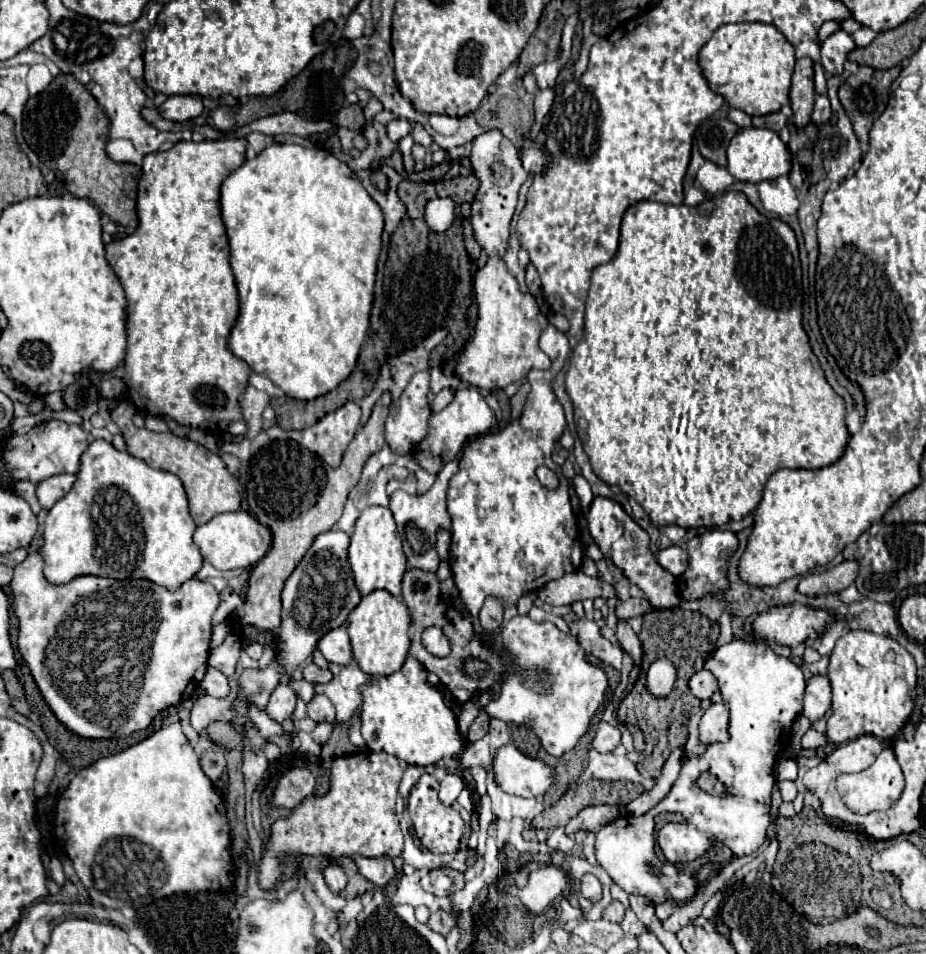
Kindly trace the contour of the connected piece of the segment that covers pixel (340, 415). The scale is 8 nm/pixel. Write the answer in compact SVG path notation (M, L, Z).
M349 401L307 429L285 431L279 425L275 425L267 433L273 439L293 439L301 447L323 457L327 465L339 467L347 445L355 437L355 431L359 427L359 419L361 419L359 405Z

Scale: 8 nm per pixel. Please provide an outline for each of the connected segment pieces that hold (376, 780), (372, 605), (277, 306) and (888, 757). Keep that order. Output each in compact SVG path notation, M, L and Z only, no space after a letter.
M365 751L343 755L333 761L331 769L331 789L327 795L317 797L313 803L301 803L291 809L291 815L285 819L277 819L271 827L271 839L267 845L267 853L263 855L259 867L259 883L263 889L273 889L279 881L279 855L323 855L323 857L339 857L339 855L363 855L363 857L381 857L389 855L391 859L401 855L403 851L403 833L399 827L399 819L395 815L395 797L401 781L403 769L399 759L387 755L385 751Z
M373 591L347 617L347 631L351 637L353 659L363 673L373 677L391 675L401 669L409 651L409 611L407 605L387 591Z
M273 143L265 147L255 159L247 159L237 171L233 171L221 185L221 215L229 237L231 247L231 269L235 275L237 291L239 291L239 317L229 333L227 345L231 353L243 359L255 373L269 377L277 387L281 387L293 399L317 399L333 391L343 379L349 377L353 371L359 349L365 341L369 329L369 311L373 303L373 285L375 285L375 271L377 259L381 251L381 233L383 233L383 213L379 205L369 197L365 187L361 185L359 177L335 155L325 151L322 147L303 147L295 143Z
M887 743L887 749L878 755L876 761L867 769L857 773L857 775L839 775L837 777L837 787L841 793L841 799L847 803L849 809L857 811L857 813L869 813L869 811L877 811L877 809L887 809L893 801L899 799L905 781L903 781L903 773L896 759L891 745Z

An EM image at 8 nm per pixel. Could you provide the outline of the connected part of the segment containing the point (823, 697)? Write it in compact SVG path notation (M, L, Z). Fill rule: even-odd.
M813 675L807 681L803 715L811 721L817 721L831 707L831 683L827 675Z

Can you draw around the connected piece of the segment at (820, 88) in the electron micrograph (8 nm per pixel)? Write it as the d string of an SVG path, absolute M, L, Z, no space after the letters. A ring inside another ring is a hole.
M815 61L815 91L819 95L827 95L827 75L819 61Z

